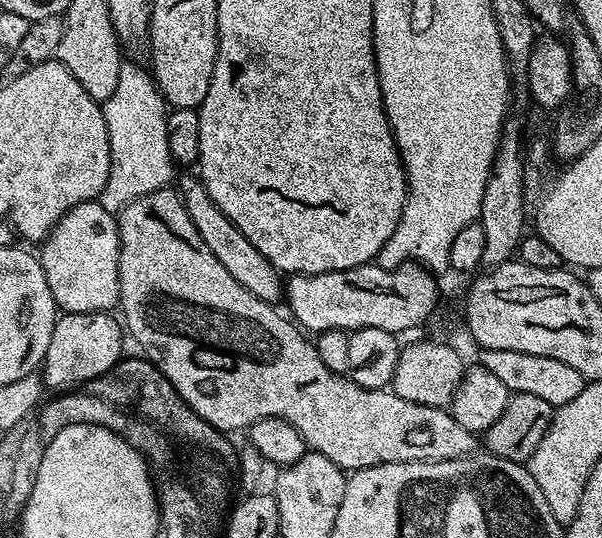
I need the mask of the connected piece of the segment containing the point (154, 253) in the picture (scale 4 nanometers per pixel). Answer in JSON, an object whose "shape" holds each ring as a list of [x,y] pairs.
{"shape":[[[164,189],[149,193],[140,199],[134,200],[117,215],[119,225],[119,305],[122,322],[125,331],[139,342],[139,347],[144,356],[150,359],[158,367],[160,373],[169,380],[177,389],[177,393],[184,399],[195,412],[203,418],[206,423],[213,425],[217,430],[224,433],[250,429],[254,423],[262,419],[284,419],[289,421],[301,433],[301,437],[307,442],[308,448],[333,461],[344,472],[350,473],[360,471],[366,467],[376,467],[386,463],[424,463],[425,461],[449,461],[450,459],[463,459],[467,455],[474,455],[477,451],[477,435],[454,420],[450,410],[441,407],[430,407],[429,405],[414,404],[413,401],[394,394],[391,389],[378,391],[377,389],[365,389],[357,385],[346,374],[330,371],[321,361],[314,342],[286,314],[275,311],[272,304],[266,303],[253,293],[245,289],[244,285],[236,280],[217,261],[209,246],[201,239],[197,226],[193,225],[193,218],[189,217],[186,205],[182,198],[171,189]]]}

